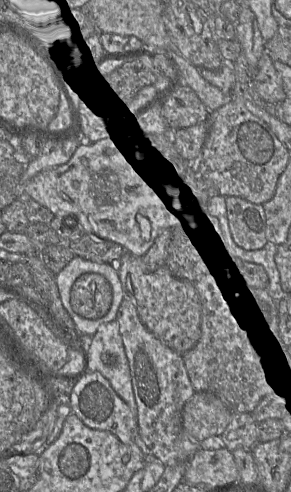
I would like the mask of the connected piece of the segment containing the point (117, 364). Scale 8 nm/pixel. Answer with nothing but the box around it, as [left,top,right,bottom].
[86,320,137,417]

